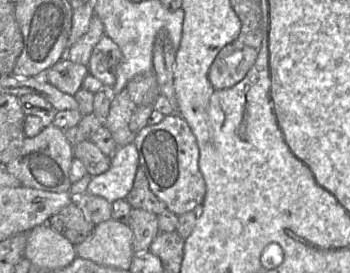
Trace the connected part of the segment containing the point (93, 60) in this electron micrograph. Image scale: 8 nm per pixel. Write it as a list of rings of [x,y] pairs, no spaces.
[[[105,33],[91,53],[89,73],[97,78],[105,89],[112,88],[121,59],[122,53],[118,45]]]

